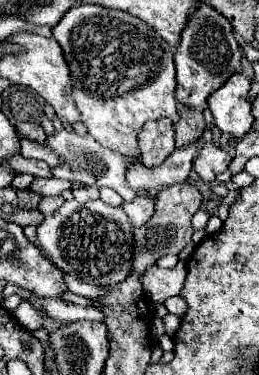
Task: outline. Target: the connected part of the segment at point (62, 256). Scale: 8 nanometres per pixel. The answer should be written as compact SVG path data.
M101 199L79 203L79 201L65 201L55 213L47 215L45 221L37 227L37 239L47 249L49 259L61 267L65 273L89 283L89 285L115 285L121 283L131 273L131 259L133 259L133 227L121 207L109 207Z

